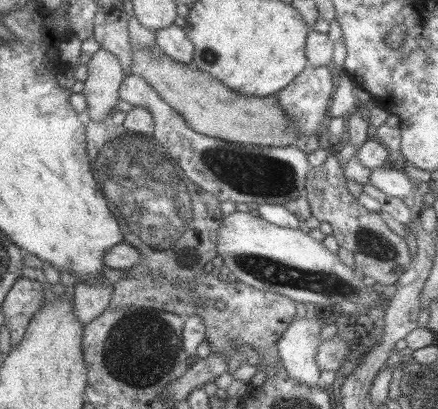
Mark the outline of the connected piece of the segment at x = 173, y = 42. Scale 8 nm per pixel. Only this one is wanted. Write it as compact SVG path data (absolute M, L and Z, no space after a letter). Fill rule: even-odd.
M172 23L169 27L154 32L157 47L163 51L164 55L179 63L192 65L194 45L182 27Z

